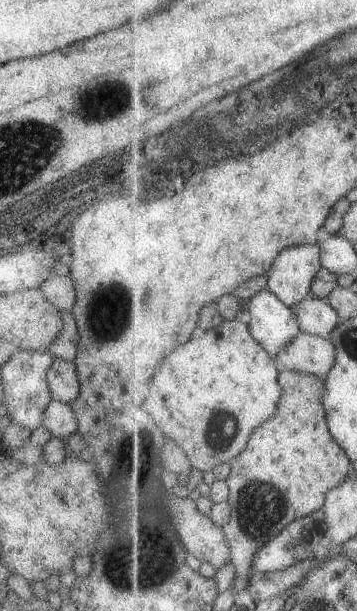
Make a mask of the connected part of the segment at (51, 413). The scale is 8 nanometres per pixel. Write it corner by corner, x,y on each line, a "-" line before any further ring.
48,401
42,413
41,425
52,437
66,439
77,432
77,418
70,405
60,401

